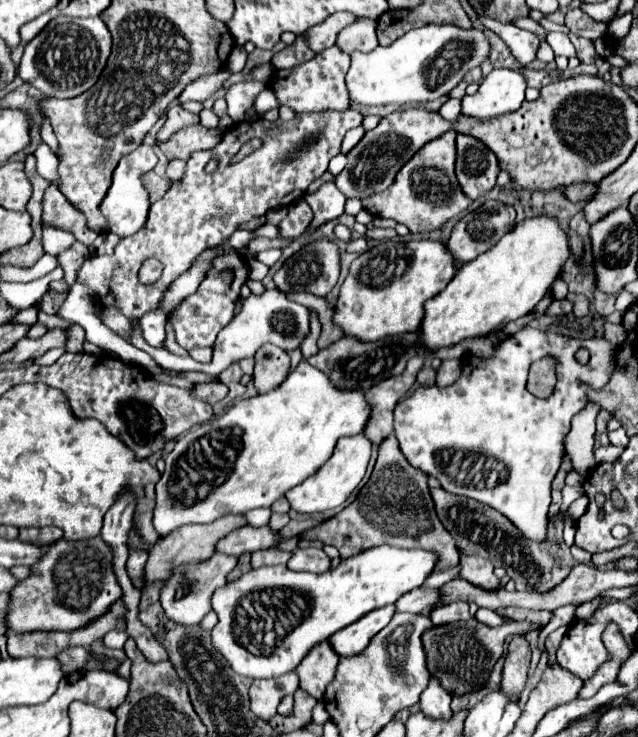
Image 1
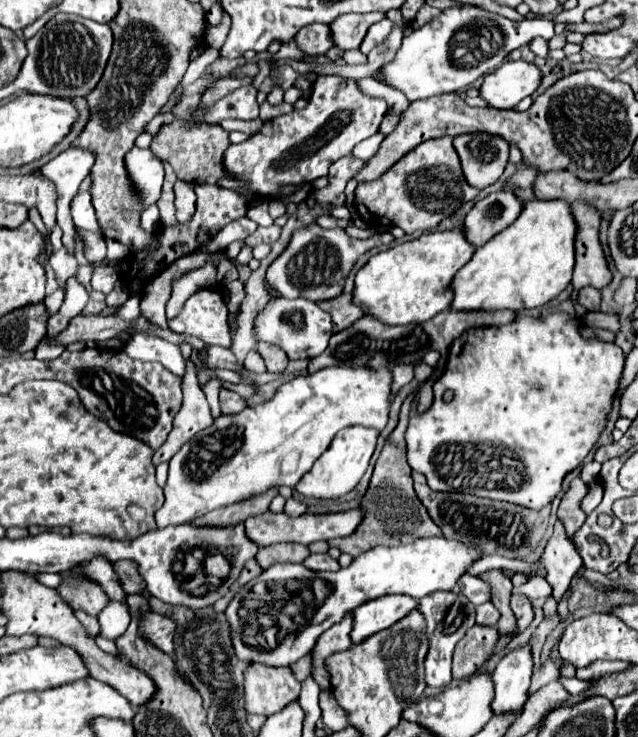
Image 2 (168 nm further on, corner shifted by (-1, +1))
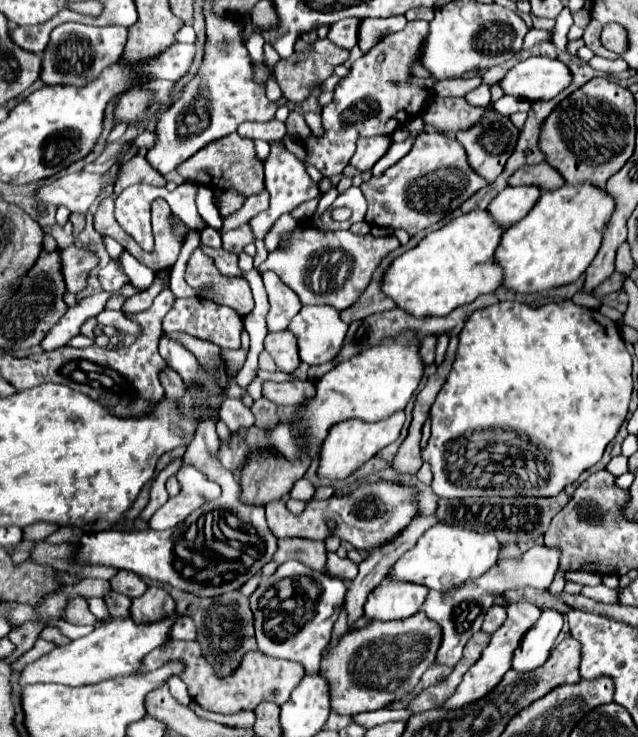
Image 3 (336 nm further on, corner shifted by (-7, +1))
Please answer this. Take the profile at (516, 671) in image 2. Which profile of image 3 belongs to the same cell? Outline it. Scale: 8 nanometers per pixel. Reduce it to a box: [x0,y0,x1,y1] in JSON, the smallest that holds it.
[511,609,563,673]

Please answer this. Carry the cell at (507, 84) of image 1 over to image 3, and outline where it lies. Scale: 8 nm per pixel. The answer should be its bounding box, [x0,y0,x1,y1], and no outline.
[499,57,571,101]

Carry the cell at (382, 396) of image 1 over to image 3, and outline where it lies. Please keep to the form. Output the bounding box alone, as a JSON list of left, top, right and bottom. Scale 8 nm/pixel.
[419,337,437,365]

